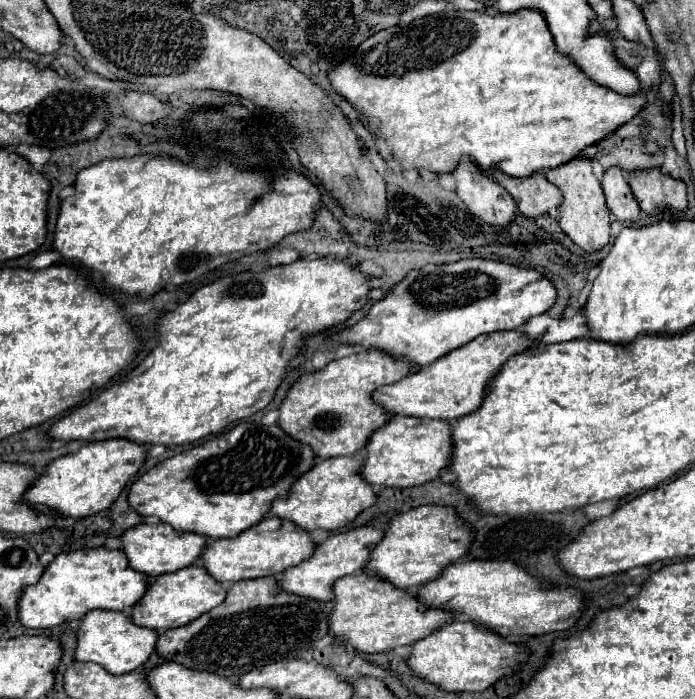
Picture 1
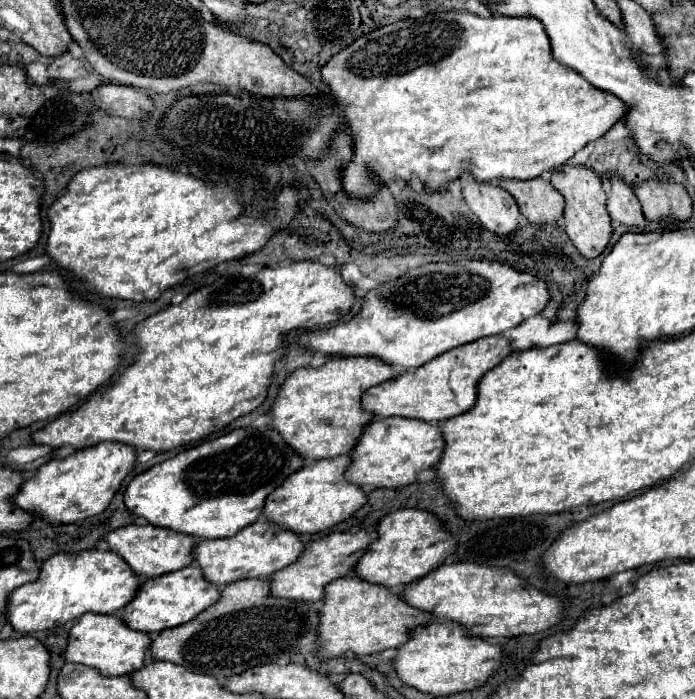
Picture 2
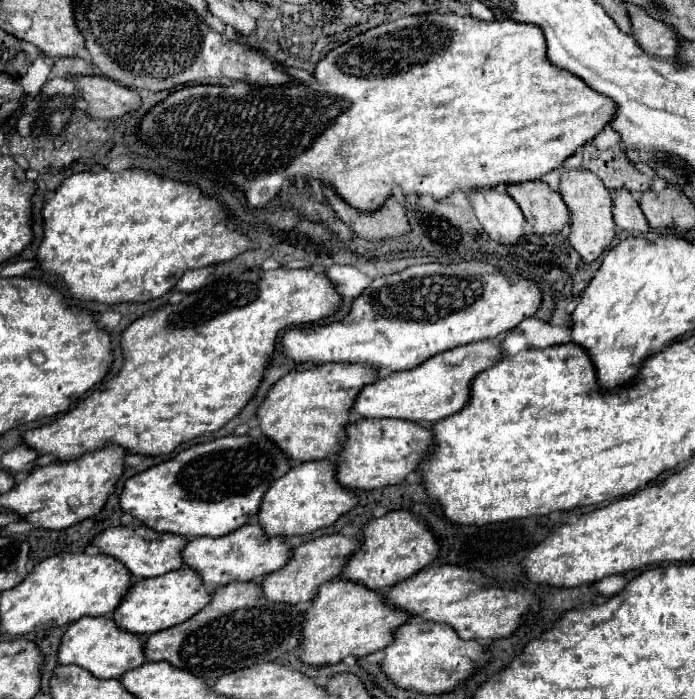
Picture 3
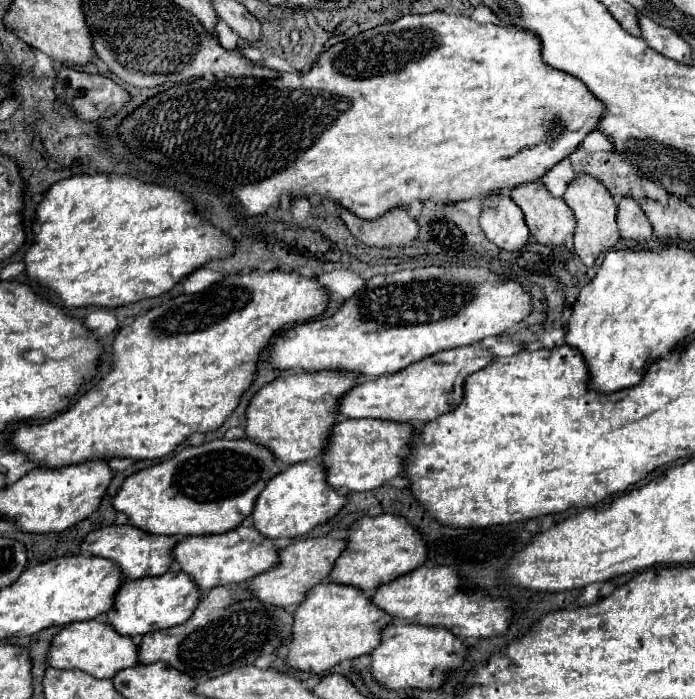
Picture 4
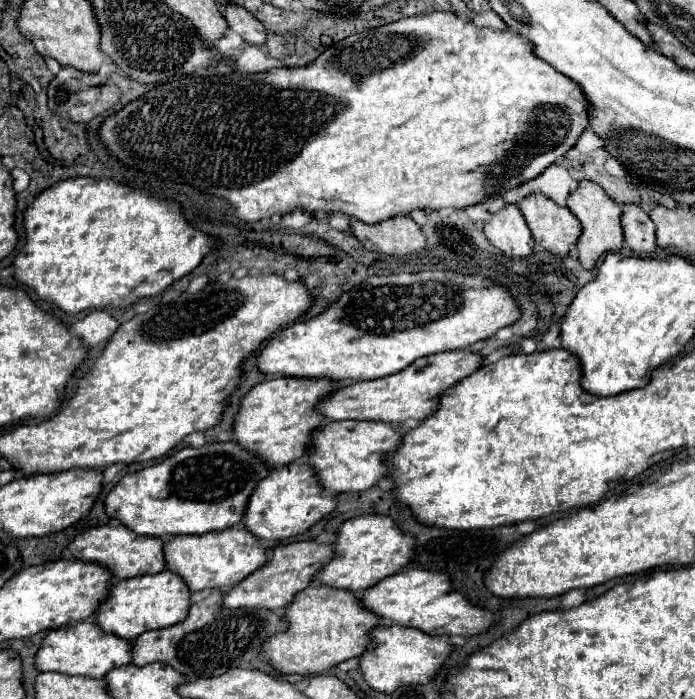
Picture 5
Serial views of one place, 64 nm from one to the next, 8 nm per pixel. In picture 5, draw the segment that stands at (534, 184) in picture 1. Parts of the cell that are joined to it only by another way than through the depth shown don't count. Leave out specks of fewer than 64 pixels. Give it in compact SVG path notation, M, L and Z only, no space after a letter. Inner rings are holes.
M528 194L528 196L524 196L518 202L518 208L522 210L522 214L526 218L526 224L528 224L530 232L532 232L532 238L536 240L536 244L542 246L544 250L552 252L552 254L566 256L570 252L570 246L576 244L576 240L578 240L578 236L582 232L582 226L576 220L576 216L570 212L570 208L558 206L552 198L544 196L544 194Z

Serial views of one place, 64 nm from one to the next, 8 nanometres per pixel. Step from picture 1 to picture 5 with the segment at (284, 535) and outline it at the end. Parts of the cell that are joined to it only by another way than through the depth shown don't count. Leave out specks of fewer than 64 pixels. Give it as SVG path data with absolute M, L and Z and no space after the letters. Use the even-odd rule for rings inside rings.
M228 528L222 532L208 532L202 536L176 536L174 540L166 542L164 556L168 568L180 574L192 592L204 588L226 590L230 586L236 586L268 562L268 550L260 544L256 536L252 536L252 532L246 532L246 528Z

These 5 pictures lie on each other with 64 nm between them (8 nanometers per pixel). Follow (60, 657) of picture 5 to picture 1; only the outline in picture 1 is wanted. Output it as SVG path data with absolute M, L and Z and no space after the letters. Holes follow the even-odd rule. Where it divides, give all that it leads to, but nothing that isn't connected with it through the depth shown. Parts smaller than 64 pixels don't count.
M92 610L82 618L78 630L76 660L96 662L104 666L110 674L128 674L132 670L140 670L146 664L146 660L156 648L156 640L158 632L132 624L130 614L116 610Z

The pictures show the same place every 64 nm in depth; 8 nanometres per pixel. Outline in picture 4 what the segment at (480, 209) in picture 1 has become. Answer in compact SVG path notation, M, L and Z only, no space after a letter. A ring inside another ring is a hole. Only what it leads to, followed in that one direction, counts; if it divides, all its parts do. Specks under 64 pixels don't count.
M510 196L482 198L480 226L488 240L504 250L522 250L530 238L524 214Z

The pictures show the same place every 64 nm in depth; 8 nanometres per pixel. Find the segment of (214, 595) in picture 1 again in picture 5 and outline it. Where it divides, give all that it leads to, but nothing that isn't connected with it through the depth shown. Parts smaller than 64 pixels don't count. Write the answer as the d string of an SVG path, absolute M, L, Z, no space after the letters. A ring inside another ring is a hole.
M162 570L158 574L128 578L114 584L110 588L108 600L98 608L96 622L102 630L132 640L146 630L168 628L182 622L188 616L188 608L190 608L190 590L182 580L182 576L178 576L172 570Z

